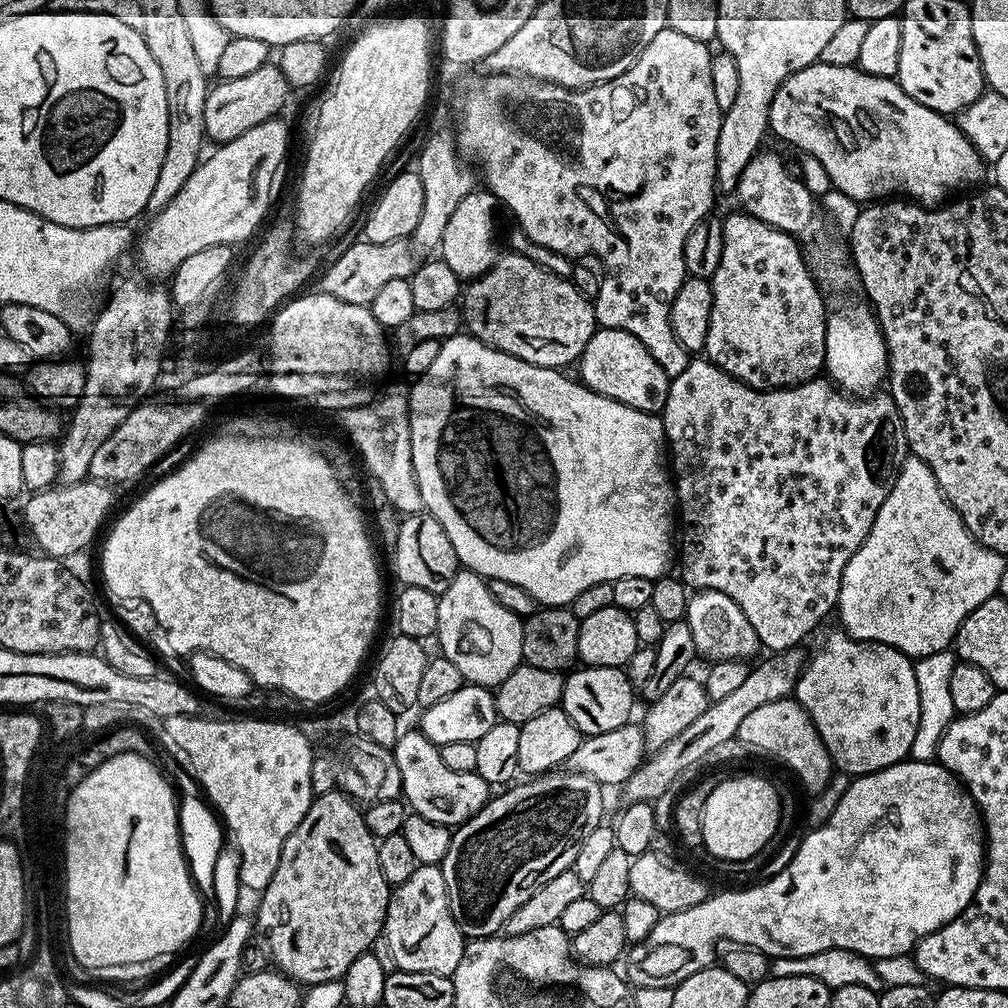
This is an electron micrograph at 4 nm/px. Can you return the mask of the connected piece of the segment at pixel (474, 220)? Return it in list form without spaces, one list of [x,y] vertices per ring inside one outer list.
[[[473,190],[466,194],[466,198],[462,198],[462,202],[458,202],[454,214],[450,214],[450,222],[446,222],[446,230],[442,230],[439,255],[446,266],[450,266],[450,270],[460,276],[461,281],[471,282],[477,276],[483,276],[502,255],[501,249],[496,249],[496,208],[498,201],[491,192]]]

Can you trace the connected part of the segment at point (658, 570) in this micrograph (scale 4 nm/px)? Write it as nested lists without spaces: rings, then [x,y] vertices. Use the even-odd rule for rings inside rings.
[[[457,334],[449,340],[441,343],[438,350],[438,358],[434,358],[430,370],[426,370],[426,374],[422,374],[411,385],[408,393],[408,425],[410,426],[410,454],[412,455],[412,465],[414,466],[414,478],[418,482],[418,490],[422,494],[422,502],[427,512],[434,518],[438,518],[438,522],[442,522],[442,530],[446,530],[446,538],[450,538],[450,542],[454,545],[454,554],[459,558],[461,565],[469,572],[477,572],[478,575],[488,580],[501,580],[502,582],[514,582],[514,586],[522,586],[522,590],[526,590],[528,594],[535,598],[537,605],[540,606],[568,606],[571,605],[574,598],[578,598],[578,594],[582,594],[582,590],[587,590],[589,586],[595,584],[607,584],[618,578],[626,578],[627,576],[637,576],[638,578],[650,578],[656,580],[659,576],[665,575],[669,571],[668,568],[674,564],[674,537],[678,532],[678,501],[676,499],[676,485],[674,483],[673,473],[670,471],[670,456],[666,451],[666,441],[664,438],[664,421],[659,415],[643,412],[642,410],[634,410],[630,406],[626,406],[617,400],[611,400],[605,396],[600,396],[596,392],[591,392],[584,387],[579,379],[564,376],[563,371],[555,368],[543,368],[542,366],[534,366],[526,363],[522,358],[506,354],[497,348],[491,348],[489,344],[482,340],[476,339],[471,334]]]

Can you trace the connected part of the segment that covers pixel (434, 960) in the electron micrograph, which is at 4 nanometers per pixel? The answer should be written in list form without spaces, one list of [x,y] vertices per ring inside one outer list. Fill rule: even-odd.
[[[417,863],[414,874],[410,874],[406,882],[397,884],[391,889],[382,940],[383,943],[388,943],[388,952],[396,963],[393,965],[399,971],[451,976],[454,970],[458,970],[458,962],[462,962],[466,937],[450,910],[450,898],[446,894],[446,878],[442,874],[440,864]]]

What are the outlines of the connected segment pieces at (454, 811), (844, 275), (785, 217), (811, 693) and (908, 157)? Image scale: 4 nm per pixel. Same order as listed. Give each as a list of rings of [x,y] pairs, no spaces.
[[[419,730],[401,731],[392,756],[398,762],[398,774],[402,774],[402,796],[413,813],[422,815],[430,822],[447,826],[465,824],[470,817],[478,814],[490,799],[490,786],[476,772],[450,770],[442,762],[439,747],[432,744]]]
[[[840,248],[814,249],[812,256],[810,252],[810,267],[825,293],[840,292],[826,304],[828,321],[824,368],[827,379],[849,394],[875,393],[885,383],[888,374],[888,347],[875,311],[859,295],[856,297],[844,292],[854,284],[854,268],[845,249],[844,252]]]
[[[767,150],[757,152],[746,170],[742,170],[734,196],[740,199],[739,207],[743,211],[783,232],[800,234],[812,220],[812,191],[800,176],[789,174],[786,160]]]
[[[843,630],[835,631],[825,638],[824,645],[813,656],[811,653],[807,657],[804,673],[796,683],[794,699],[807,710],[833,765],[841,773],[864,776],[909,759],[920,717],[918,682],[914,678],[913,661],[896,648],[856,640]]]
[[[817,62],[806,66],[806,70],[790,74],[774,94],[768,127],[773,137],[776,135],[801,148],[804,156],[813,156],[822,162],[826,174],[830,174],[833,189],[857,202],[876,202],[903,194],[915,203],[939,206],[953,195],[951,192],[955,188],[963,184],[979,185],[986,171],[978,150],[974,150],[945,113],[930,110],[922,106],[922,102],[914,102],[895,79],[866,74],[859,66],[847,68]]]

